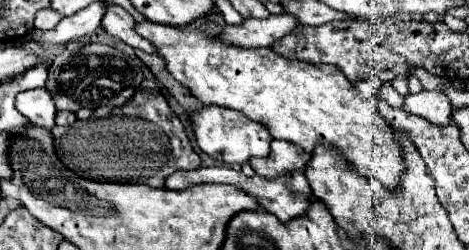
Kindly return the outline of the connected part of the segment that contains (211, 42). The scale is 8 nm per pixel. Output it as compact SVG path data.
M145 20L135 24L135 30L157 48L157 54L161 54L161 58L165 58L169 74L177 82L187 86L189 92L203 104L217 104L239 110L247 118L263 124L273 138L297 144L305 152L313 152L313 146L317 142L333 142L333 146L337 146L345 154L345 158L355 166L359 174L379 180L389 190L397 186L405 164L393 138L393 128L379 114L377 102L373 98L365 100L357 90L353 90L353 84L335 66L313 66L309 62L285 58L273 48L239 48L223 42L219 36L207 36L199 28L187 30L175 26L147 24Z

